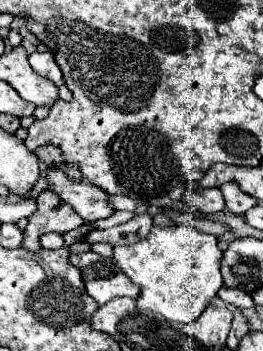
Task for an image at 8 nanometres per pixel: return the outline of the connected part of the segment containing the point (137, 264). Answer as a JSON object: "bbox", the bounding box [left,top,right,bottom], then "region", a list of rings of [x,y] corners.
{"bbox":[113,225,223,323],"region":[[[189,225],[177,227],[155,227],[149,237],[133,245],[115,247],[113,259],[123,269],[123,273],[139,285],[139,297],[135,299],[137,309],[153,311],[169,321],[193,323],[223,287],[221,277],[221,249],[217,247],[217,237],[197,231]]]}

